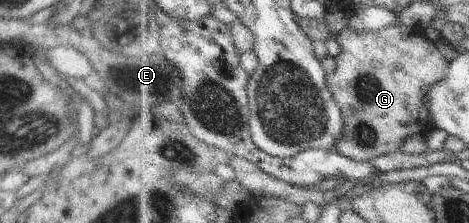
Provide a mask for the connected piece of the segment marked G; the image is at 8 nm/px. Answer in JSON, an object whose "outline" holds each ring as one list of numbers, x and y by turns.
{"outline":[[349,25,347,29,343,29,338,39,343,46,341,56,338,58,338,69,333,74,329,75,329,87,338,104,342,107,343,117,345,120,345,129,341,141,336,145,336,151,339,154,355,160,356,162,369,162,374,157,382,157,382,155,388,155,400,151,403,143,414,135,432,133,437,129,437,122,435,116,429,109,429,96,434,87,437,87,442,81,445,81,448,76,451,75,452,61,448,60,448,57,440,51,438,44,434,44,428,40,428,37,424,35,422,26,408,27,408,25,394,25,382,30,354,30,352,25]]}

